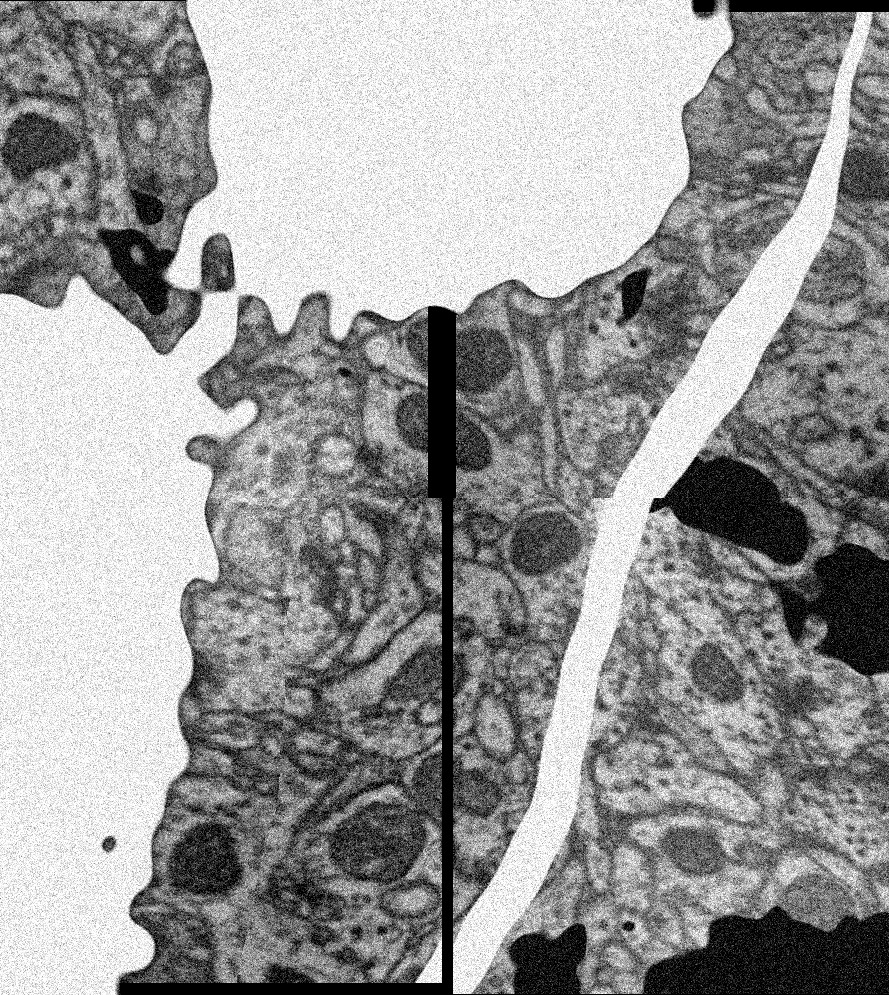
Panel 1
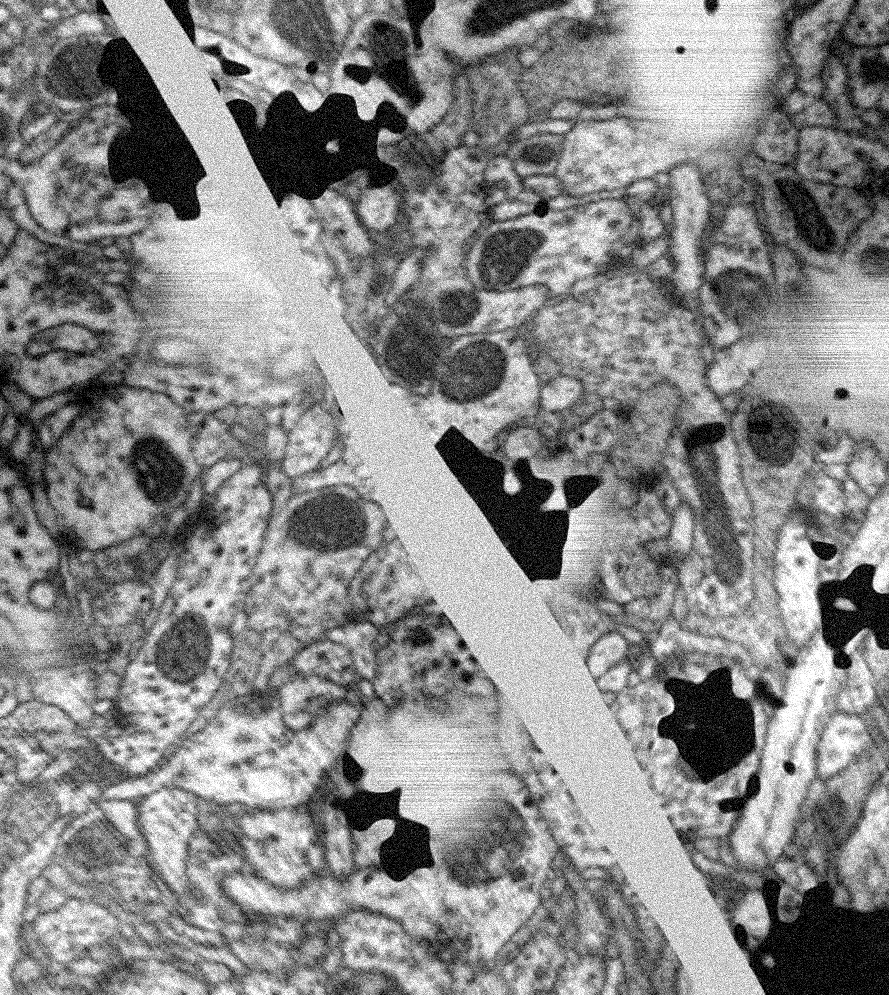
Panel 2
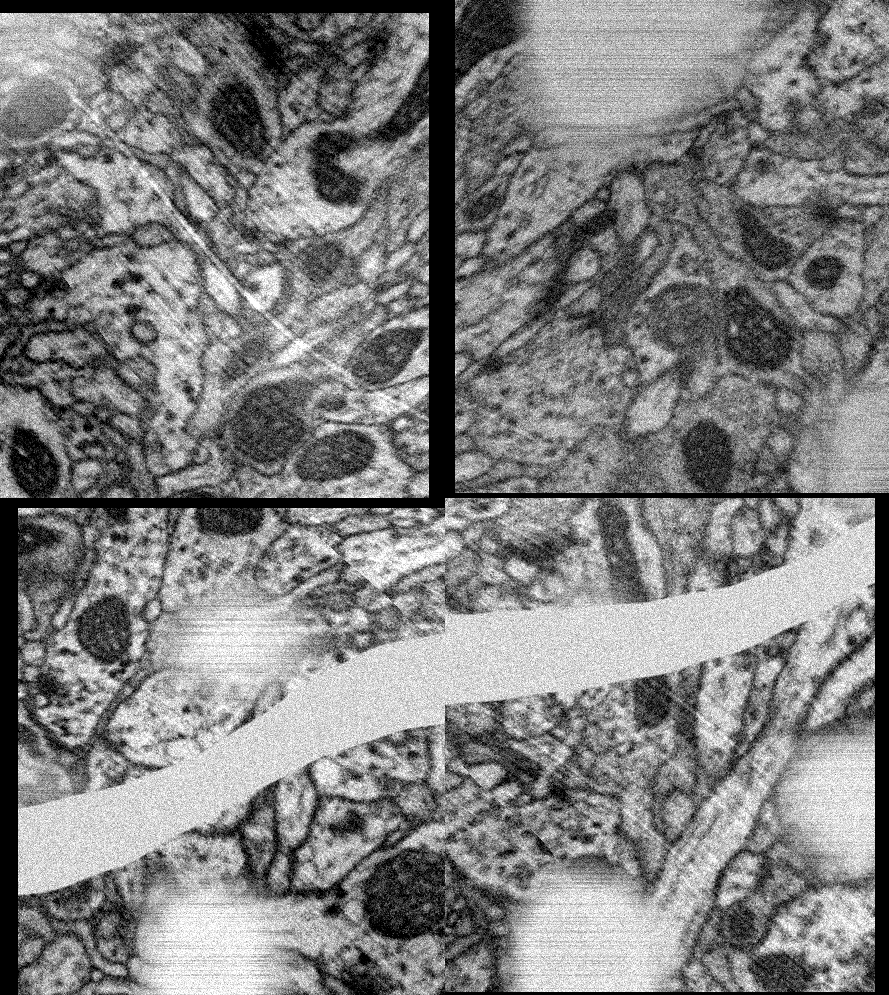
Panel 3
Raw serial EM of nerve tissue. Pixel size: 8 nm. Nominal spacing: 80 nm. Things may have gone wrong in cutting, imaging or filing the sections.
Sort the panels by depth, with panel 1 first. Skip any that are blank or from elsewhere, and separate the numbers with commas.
1, 2, 3

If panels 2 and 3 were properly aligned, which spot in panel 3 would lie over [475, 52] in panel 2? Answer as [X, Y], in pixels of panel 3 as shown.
[402, 141]

